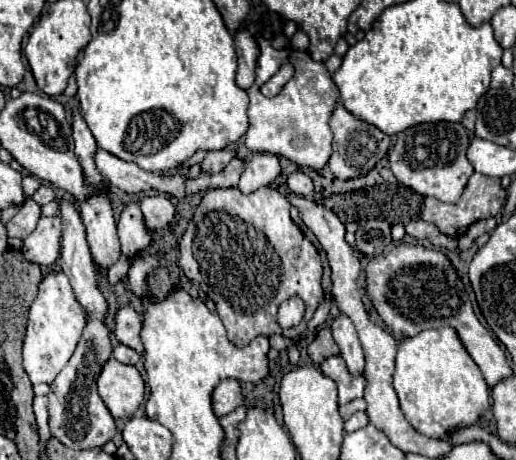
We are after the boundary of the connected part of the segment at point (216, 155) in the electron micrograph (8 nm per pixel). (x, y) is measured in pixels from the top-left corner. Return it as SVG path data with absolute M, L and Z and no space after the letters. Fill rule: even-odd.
M222 148L222 150L212 150L206 154L204 162L202 162L202 170L206 172L220 172L224 170L224 166L236 158L236 150L230 150L230 148Z

